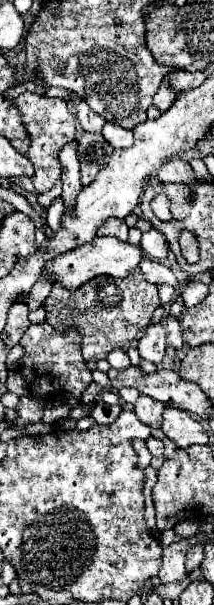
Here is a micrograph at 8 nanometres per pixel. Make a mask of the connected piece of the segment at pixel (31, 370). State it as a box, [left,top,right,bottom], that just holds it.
[20,323,92,399]

